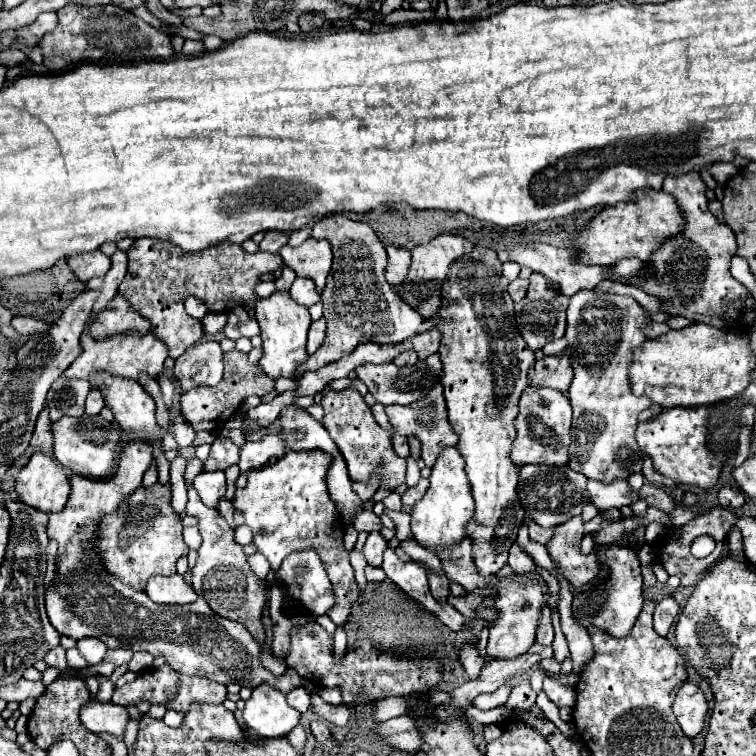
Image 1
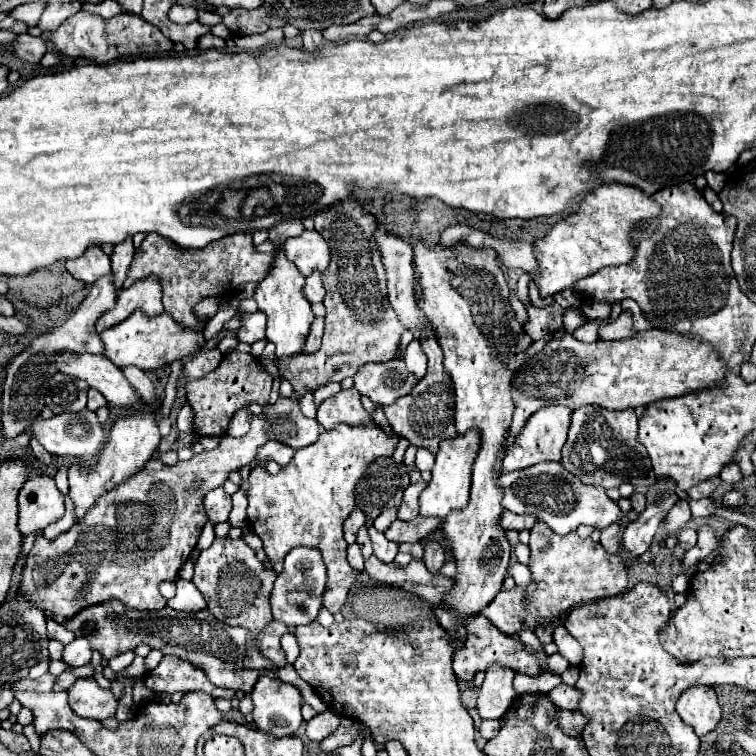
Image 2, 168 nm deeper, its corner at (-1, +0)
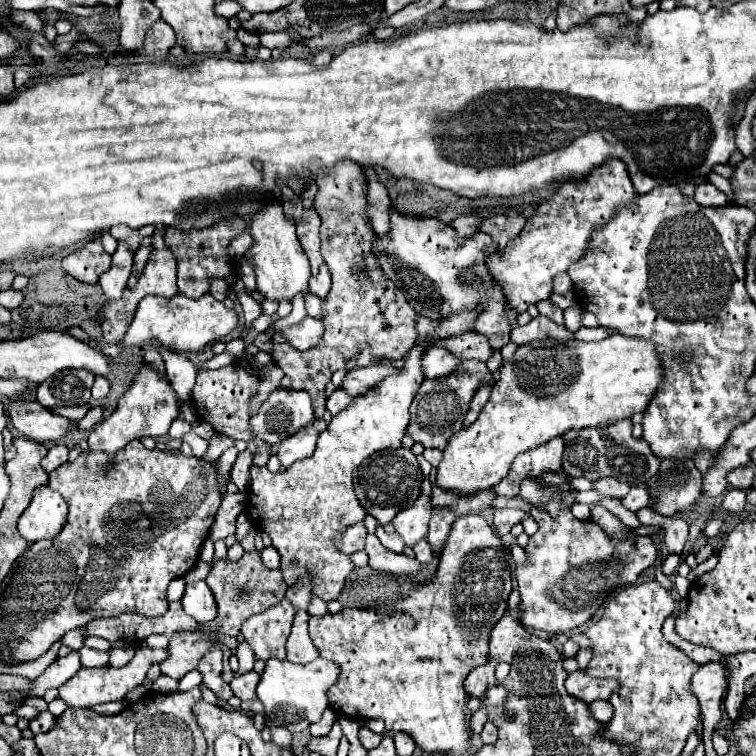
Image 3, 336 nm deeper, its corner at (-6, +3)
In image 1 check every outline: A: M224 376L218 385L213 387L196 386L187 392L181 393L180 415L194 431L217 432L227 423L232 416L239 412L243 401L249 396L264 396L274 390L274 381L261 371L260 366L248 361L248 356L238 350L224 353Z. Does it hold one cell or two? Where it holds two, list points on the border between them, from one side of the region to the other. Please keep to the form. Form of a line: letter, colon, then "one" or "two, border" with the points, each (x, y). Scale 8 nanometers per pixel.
A: one

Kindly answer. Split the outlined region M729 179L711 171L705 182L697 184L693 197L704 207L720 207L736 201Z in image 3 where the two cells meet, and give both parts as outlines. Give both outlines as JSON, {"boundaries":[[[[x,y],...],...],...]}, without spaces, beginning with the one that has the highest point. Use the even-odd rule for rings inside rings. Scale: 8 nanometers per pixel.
{"boundaries":[[[[711,171],[706,178],[708,182],[712,183],[714,187],[717,187],[717,189],[720,189],[726,197],[728,197],[729,203],[733,204],[734,201],[736,201],[736,197],[734,197],[734,190],[732,189],[732,183],[730,183],[729,179],[724,178],[723,176],[717,174],[716,172]]],[[[708,180],[697,184],[693,197],[699,205],[704,207],[720,207],[729,204],[728,197],[724,192],[714,187]]]]}

